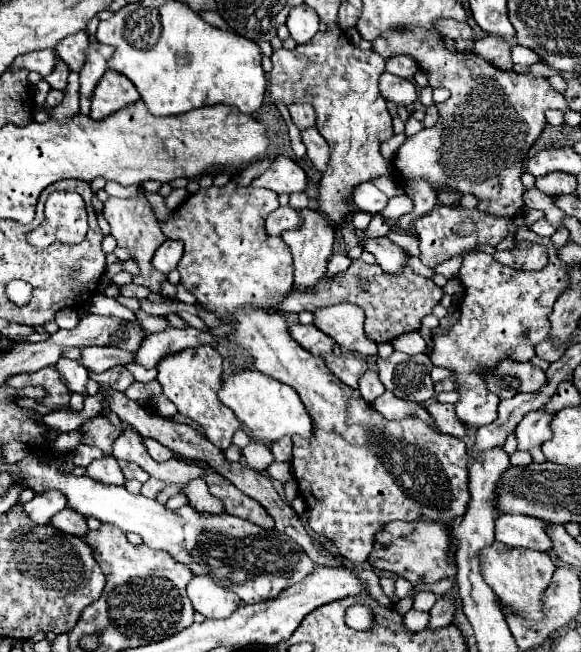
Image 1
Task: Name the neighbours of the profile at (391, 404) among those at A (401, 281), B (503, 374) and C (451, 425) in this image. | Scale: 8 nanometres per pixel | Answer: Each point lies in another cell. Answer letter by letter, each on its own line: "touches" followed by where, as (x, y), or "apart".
A: apart
B: apart
C: touches (430, 416)

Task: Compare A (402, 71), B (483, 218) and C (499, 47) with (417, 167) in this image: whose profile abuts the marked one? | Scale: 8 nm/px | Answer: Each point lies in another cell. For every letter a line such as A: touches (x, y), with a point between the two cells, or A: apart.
A: touches (408, 55)
B: touches (493, 213)
C: touches (490, 62)

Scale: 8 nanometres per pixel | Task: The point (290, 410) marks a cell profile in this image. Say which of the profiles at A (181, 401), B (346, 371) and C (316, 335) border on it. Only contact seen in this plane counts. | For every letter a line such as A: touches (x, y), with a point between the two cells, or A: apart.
A: touches (227, 405)
B: apart
C: apart

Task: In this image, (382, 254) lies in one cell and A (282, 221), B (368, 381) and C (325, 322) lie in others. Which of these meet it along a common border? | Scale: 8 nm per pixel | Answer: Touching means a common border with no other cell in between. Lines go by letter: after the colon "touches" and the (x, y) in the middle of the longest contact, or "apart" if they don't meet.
A: apart
B: apart
C: apart

